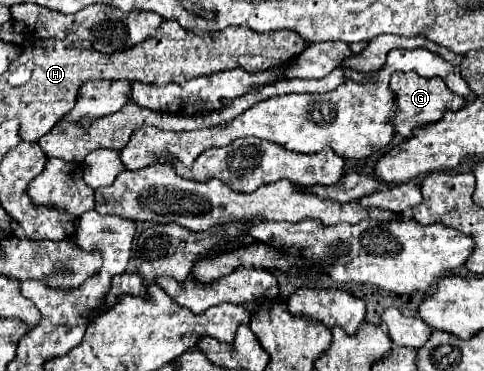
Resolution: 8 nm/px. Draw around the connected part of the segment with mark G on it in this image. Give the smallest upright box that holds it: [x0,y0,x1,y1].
[390,72,466,138]

